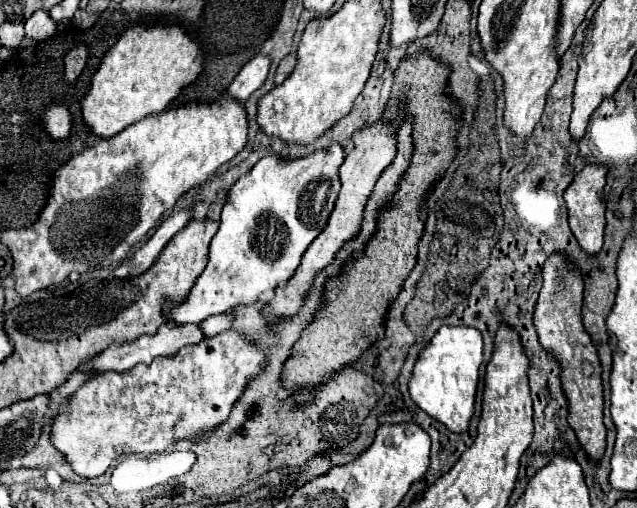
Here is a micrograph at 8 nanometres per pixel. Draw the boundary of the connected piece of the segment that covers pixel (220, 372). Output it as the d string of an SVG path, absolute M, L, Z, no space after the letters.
M228 329L216 337L204 339L204 343L184 347L180 355L172 359L154 359L150 365L134 367L134 371L108 371L108 375L92 377L76 393L72 393L68 407L56 415L50 431L52 445L66 457L78 475L92 479L106 473L110 463L120 455L152 455L164 451L176 441L196 441L202 433L212 435L216 427L228 421L234 403L268 363L270 355L256 347L250 335Z

